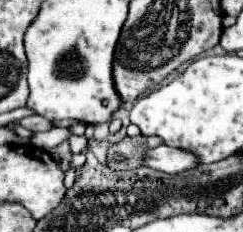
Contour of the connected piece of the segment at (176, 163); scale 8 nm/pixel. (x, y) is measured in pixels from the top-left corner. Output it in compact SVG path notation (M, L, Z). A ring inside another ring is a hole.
M159 146L147 152L145 158L145 166L167 172L167 174L175 174L175 172L183 172L183 170L191 170L195 168L199 162L199 158L183 148L173 148L173 146Z

